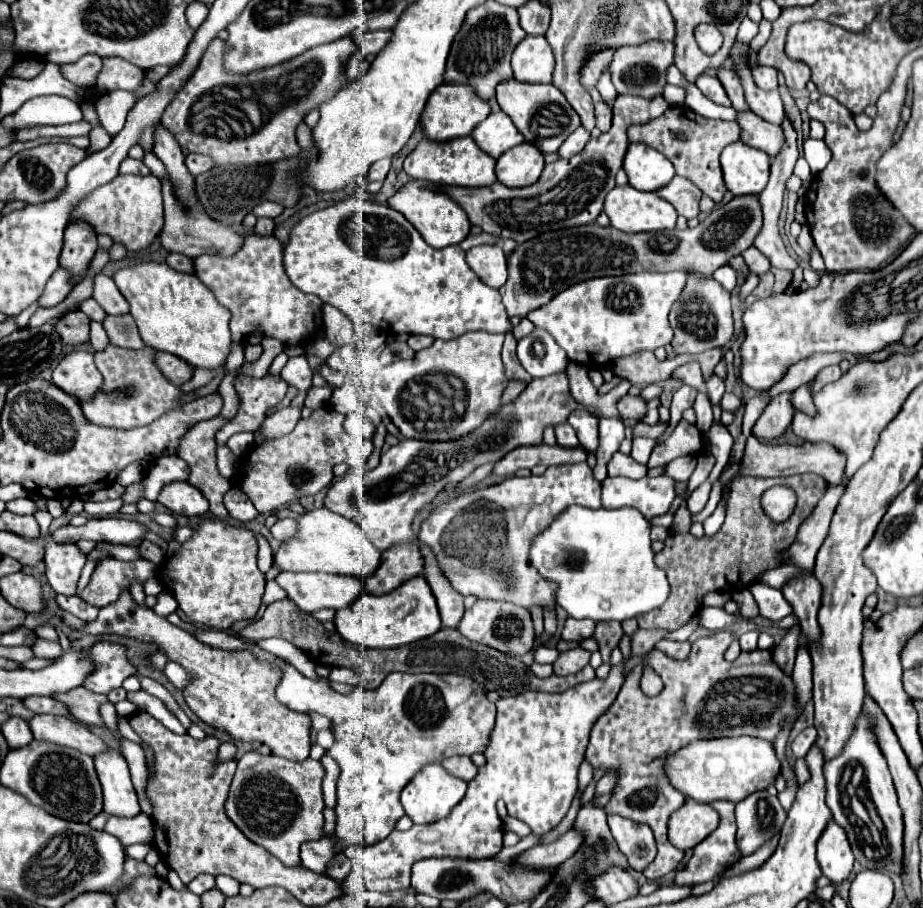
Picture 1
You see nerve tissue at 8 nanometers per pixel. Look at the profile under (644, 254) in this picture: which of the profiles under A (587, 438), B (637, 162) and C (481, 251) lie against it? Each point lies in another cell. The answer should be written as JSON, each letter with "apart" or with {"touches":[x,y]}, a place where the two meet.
{"A":"apart","B":"apart","C":{"touches":[506,274]}}

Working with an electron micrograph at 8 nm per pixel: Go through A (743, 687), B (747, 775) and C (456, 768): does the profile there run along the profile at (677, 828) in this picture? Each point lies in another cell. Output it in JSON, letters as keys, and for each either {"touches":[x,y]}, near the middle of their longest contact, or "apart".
{"A":{"touches":[667,829]},"B":{"touches":[698,800]},"C":"apart"}

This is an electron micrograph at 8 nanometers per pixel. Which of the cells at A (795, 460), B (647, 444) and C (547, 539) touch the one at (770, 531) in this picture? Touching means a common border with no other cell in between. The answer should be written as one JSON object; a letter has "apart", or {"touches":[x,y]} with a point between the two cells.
{"A":{"touches":[785,476]},"B":"apart","C":{"touches":[669,586]}}

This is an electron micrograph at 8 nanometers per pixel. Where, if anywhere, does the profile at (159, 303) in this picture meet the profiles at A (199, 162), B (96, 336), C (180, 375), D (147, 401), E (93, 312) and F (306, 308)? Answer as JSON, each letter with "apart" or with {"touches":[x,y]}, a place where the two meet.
{"A":"apart","B":"apart","C":{"touches":[177,356]},"D":{"touches":[151,347]},"E":"apart","F":{"touches":[219,302]}}

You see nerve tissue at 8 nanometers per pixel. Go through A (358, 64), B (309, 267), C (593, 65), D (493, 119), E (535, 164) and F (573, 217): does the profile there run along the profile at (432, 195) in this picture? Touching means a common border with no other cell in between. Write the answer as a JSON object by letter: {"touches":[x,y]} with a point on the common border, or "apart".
{"A":"apart","B":{"touches":[419,231]},"C":"apart","D":"apart","E":"apart","F":{"touches":[457,204]}}

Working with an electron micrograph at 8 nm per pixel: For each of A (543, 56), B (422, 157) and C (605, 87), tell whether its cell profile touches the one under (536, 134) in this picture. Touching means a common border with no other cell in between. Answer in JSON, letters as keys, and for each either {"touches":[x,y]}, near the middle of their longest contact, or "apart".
{"A":{"touches":[531,82]},"B":"apart","C":"apart"}

